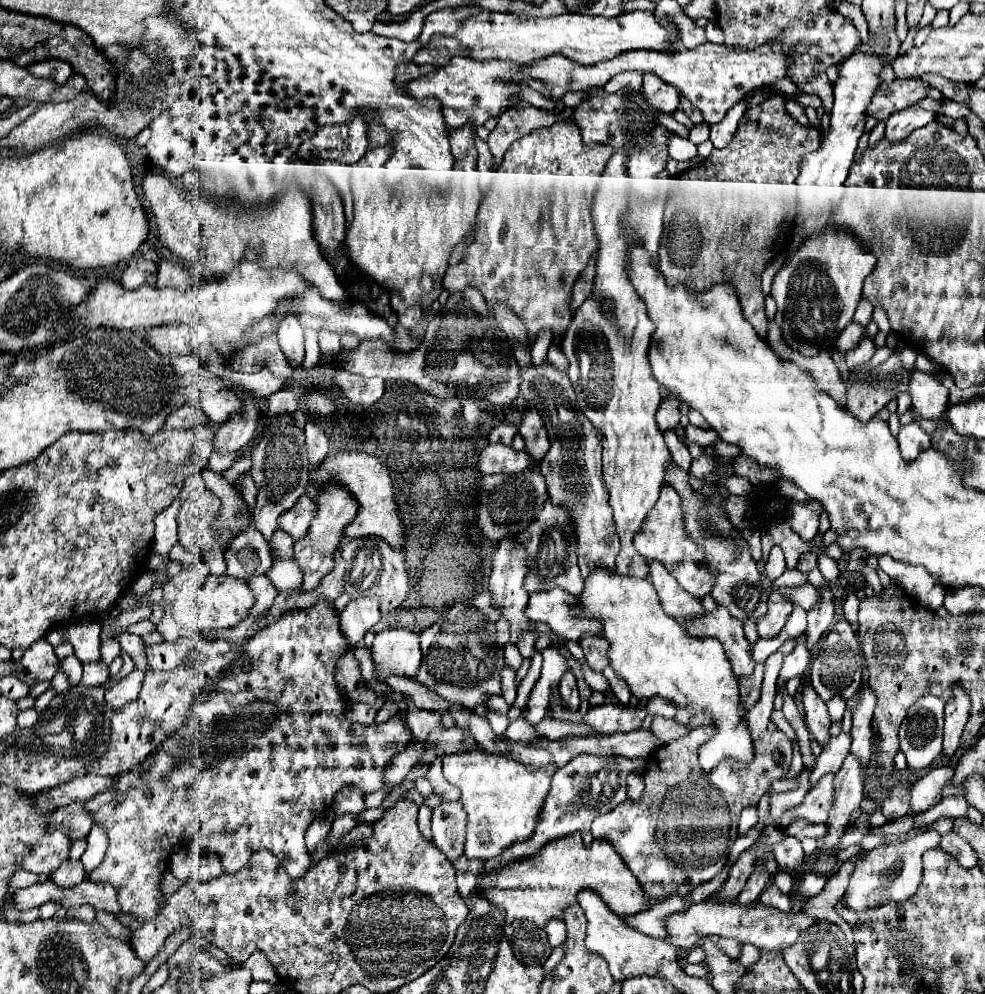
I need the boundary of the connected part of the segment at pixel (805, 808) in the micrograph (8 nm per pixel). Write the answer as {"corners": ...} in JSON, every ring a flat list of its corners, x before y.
{"corners":[[825,775,805,797,805,801,793,809,787,809,777,821,779,829,787,829,795,819,805,819,809,823,825,823,827,811,831,807,831,783,833,775]]}

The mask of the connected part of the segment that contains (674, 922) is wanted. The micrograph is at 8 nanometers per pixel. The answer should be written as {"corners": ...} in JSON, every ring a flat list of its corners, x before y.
{"corners":[[699,903,693,905,687,913,675,913,671,917,667,917,667,929,669,929,669,937,665,941,673,943,677,949,693,949,701,937,729,937,729,939,737,939,739,943,751,943,759,949,785,949,789,945,793,945,799,937,801,931,807,931,809,927,813,927,815,923,819,923,815,917,809,917,805,913,799,915,791,915,791,913,783,913,779,909,773,907,765,907,761,903,755,903,755,907,745,909,739,907,739,903]]}

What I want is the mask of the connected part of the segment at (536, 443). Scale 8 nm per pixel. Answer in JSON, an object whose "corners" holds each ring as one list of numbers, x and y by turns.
{"corners":[[525,407,523,421,519,425,521,437,527,441,527,453,533,459,543,459,545,453,549,451,549,439,547,439,547,429,545,423,535,407]]}

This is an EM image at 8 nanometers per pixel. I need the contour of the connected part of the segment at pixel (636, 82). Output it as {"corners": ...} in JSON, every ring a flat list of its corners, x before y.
{"corners":[[625,71,619,73,615,79,611,79,611,83,607,83,607,93,619,93,619,91,633,91,639,93,641,91,641,75,635,75,633,71]]}

